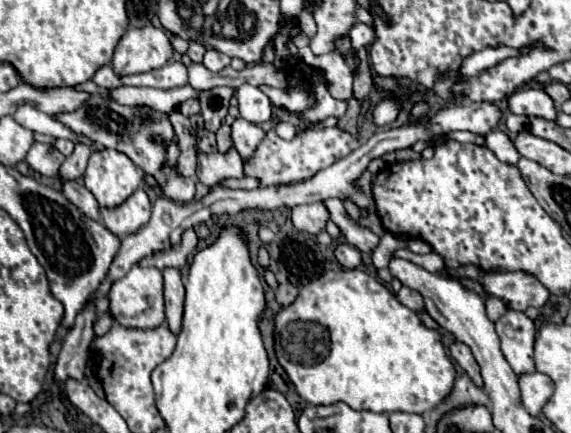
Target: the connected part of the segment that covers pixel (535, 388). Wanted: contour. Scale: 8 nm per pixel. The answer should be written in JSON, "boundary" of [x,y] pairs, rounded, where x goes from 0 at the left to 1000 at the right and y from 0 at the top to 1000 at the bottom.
{"boundary":[[[928,861],[907,871],[907,889],[914,903],[914,931],[921,949],[932,963],[942,963],[970,908],[967,875],[953,861]]]}

